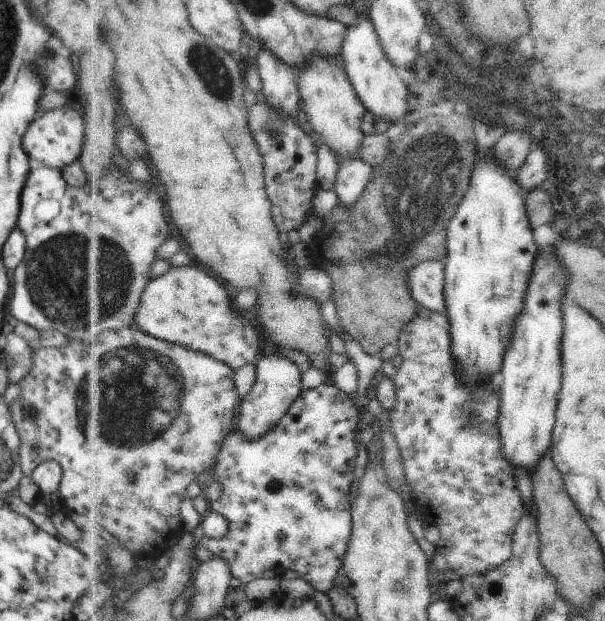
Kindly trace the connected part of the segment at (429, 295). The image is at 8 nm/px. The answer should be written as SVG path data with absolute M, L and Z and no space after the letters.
M438 258L422 261L408 274L409 286L414 299L426 309L448 315L446 296L447 263Z

